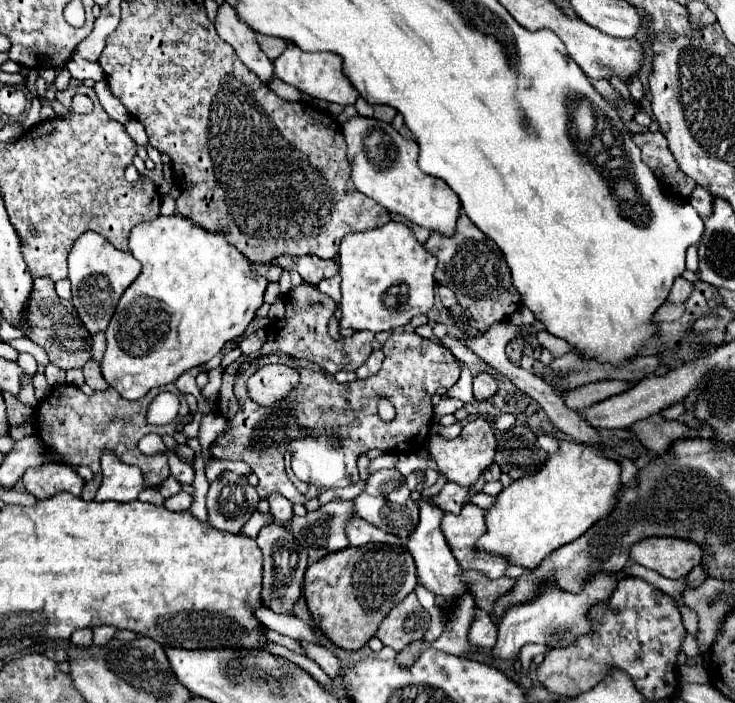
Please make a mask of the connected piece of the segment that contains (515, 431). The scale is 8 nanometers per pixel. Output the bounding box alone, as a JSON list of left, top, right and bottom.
[494,424,548,480]

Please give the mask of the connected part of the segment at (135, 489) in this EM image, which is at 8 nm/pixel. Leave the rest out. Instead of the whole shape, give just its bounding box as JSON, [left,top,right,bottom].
[96,450,144,502]

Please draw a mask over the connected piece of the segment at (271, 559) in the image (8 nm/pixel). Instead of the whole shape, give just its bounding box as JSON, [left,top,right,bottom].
[256,524,308,614]

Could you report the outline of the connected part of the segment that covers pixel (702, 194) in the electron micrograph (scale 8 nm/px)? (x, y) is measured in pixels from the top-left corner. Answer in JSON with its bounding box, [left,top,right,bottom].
[690,188,712,218]

